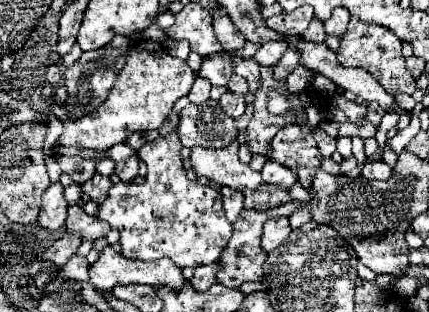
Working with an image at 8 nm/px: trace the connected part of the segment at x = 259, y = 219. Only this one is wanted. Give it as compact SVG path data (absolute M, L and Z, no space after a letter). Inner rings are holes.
M283 203L279 207L271 207L269 211L243 209L239 219L233 223L233 237L219 257L219 265L221 265L221 269L217 271L219 283L223 283L229 289L237 289L245 281L259 281L261 279L263 277L263 263L267 259L267 251L261 247L261 227L265 225L267 219L277 217L281 213L291 213L295 207L301 207L301 203Z

